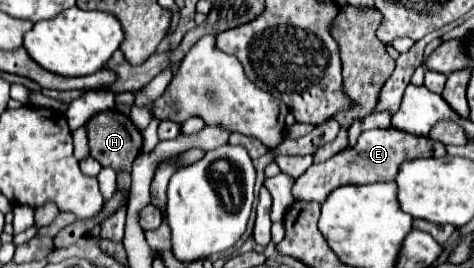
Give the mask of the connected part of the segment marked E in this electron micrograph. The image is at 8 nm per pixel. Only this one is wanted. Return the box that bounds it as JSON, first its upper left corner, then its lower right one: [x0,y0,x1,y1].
[292,127,446,203]

